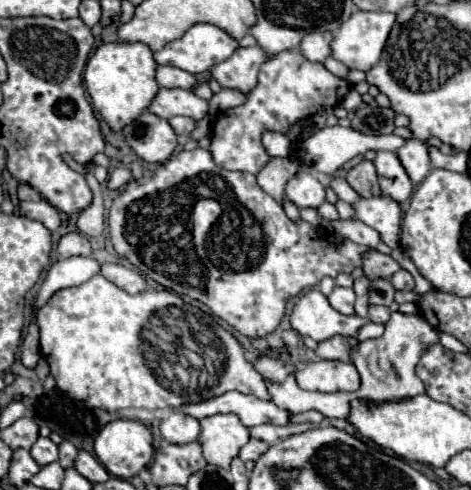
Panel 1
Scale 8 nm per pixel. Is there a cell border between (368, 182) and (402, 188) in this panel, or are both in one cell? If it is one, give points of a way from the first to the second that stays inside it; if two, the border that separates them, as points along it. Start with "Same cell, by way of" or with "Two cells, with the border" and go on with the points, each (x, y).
Two cells, with the border (373, 161), (374, 167), (377, 171), (381, 196)

